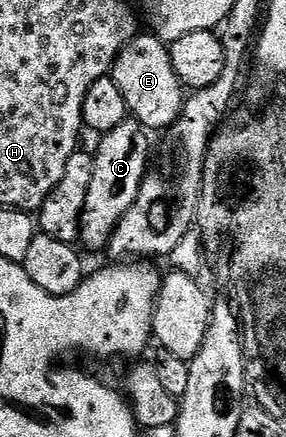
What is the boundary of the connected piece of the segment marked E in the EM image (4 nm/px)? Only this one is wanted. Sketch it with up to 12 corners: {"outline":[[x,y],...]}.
{"outline":[[138,33],[114,62],[130,115],[168,131],[187,90],[169,46]]}

